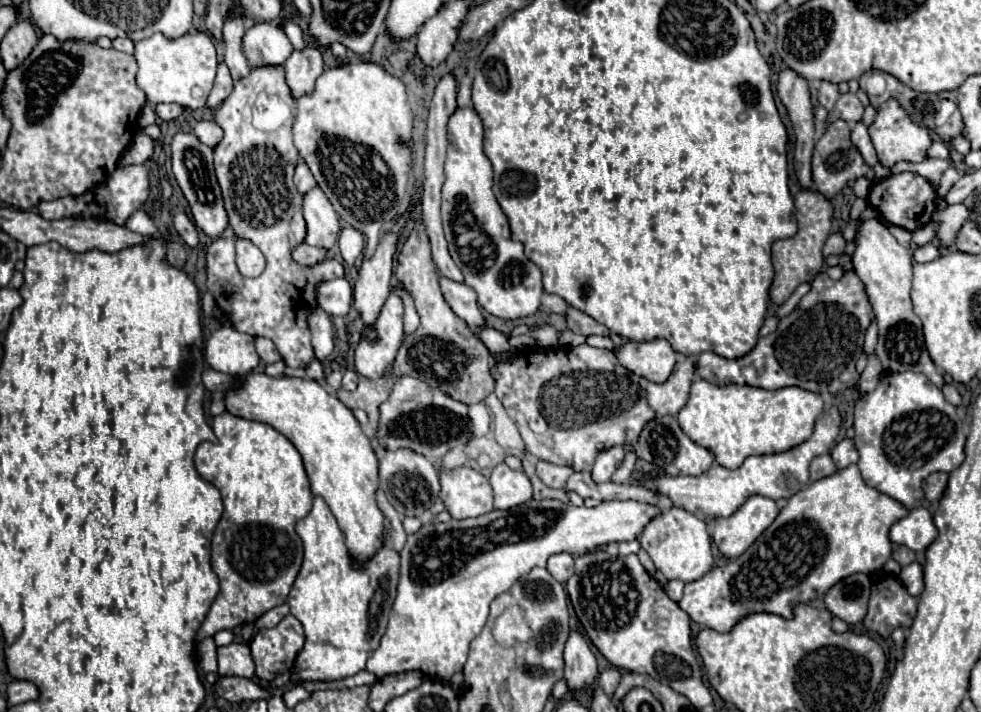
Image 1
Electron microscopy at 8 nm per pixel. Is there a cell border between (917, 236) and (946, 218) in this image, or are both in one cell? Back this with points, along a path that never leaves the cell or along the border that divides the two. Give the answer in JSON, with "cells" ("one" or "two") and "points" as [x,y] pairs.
{"cells":"two","points":[[931,222],[937,224],[937,229],[935,230],[935,237]]}

